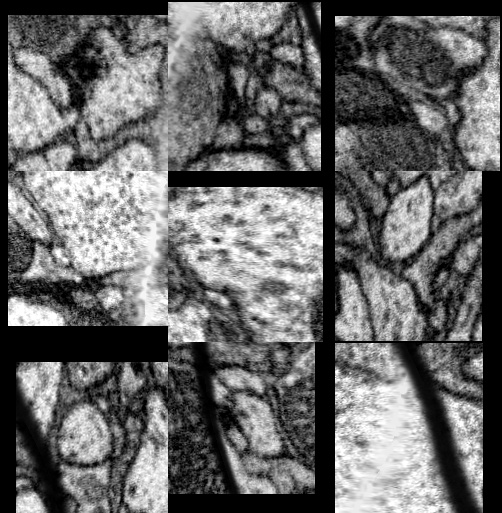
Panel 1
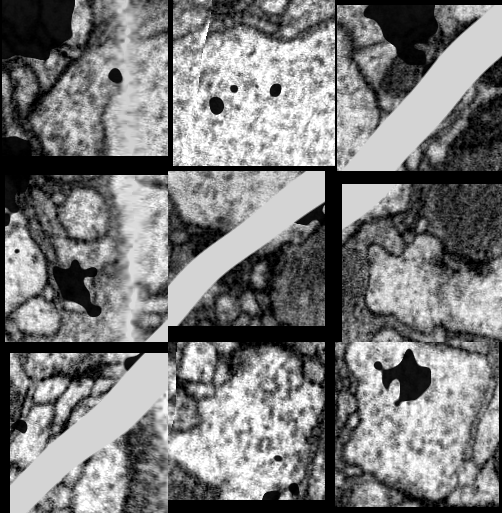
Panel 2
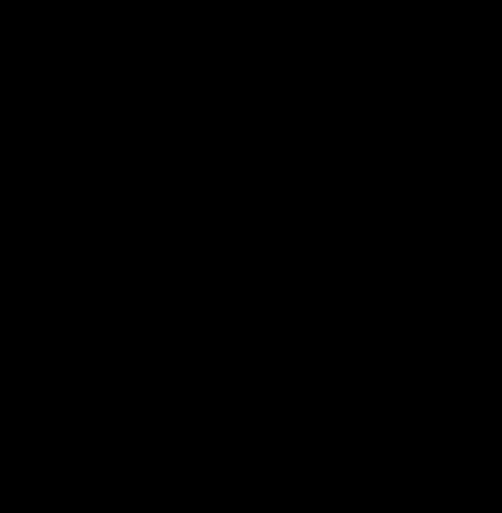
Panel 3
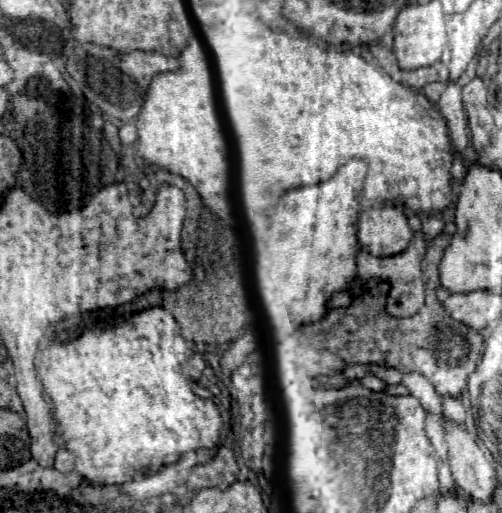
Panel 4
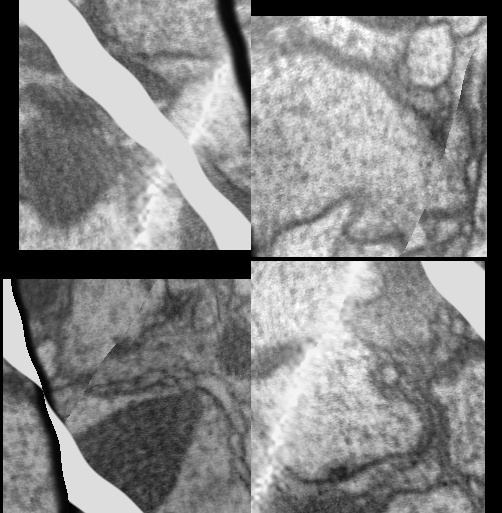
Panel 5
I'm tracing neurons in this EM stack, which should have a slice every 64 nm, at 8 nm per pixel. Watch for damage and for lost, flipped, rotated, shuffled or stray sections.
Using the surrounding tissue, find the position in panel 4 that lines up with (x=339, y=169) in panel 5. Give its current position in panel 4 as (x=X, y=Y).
(x=338, y=138)

